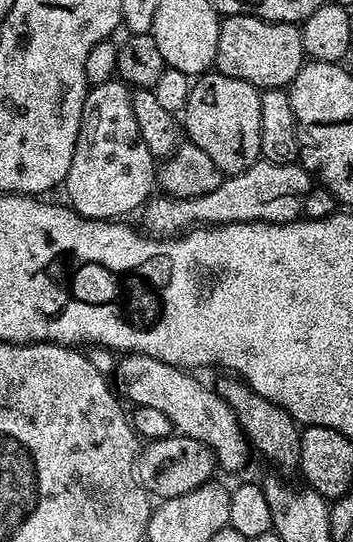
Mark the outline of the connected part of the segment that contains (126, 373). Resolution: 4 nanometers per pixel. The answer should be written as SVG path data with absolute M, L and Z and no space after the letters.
M130 352L121 355L115 361L114 380L118 385L119 391L132 399L131 403L135 406L151 406L154 410L166 414L170 418L173 429L181 436L189 436L203 444L212 451L212 456L221 469L225 468L228 472L236 472L248 460L250 453L250 441L240 428L240 422L234 410L226 403L221 396L211 387L208 388L200 380L195 380L195 375L189 374L183 368L173 368L172 365L162 362L157 356L143 356L137 352Z

